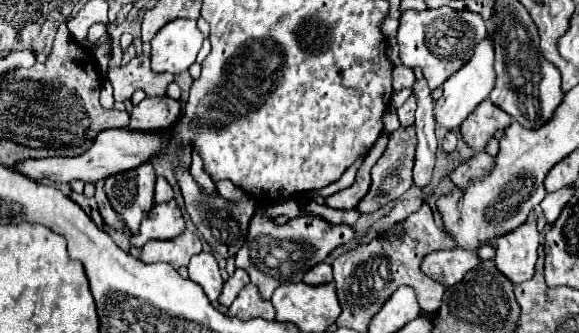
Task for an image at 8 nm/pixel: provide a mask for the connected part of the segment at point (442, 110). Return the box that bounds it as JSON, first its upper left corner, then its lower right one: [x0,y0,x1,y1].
[434,39,494,129]

